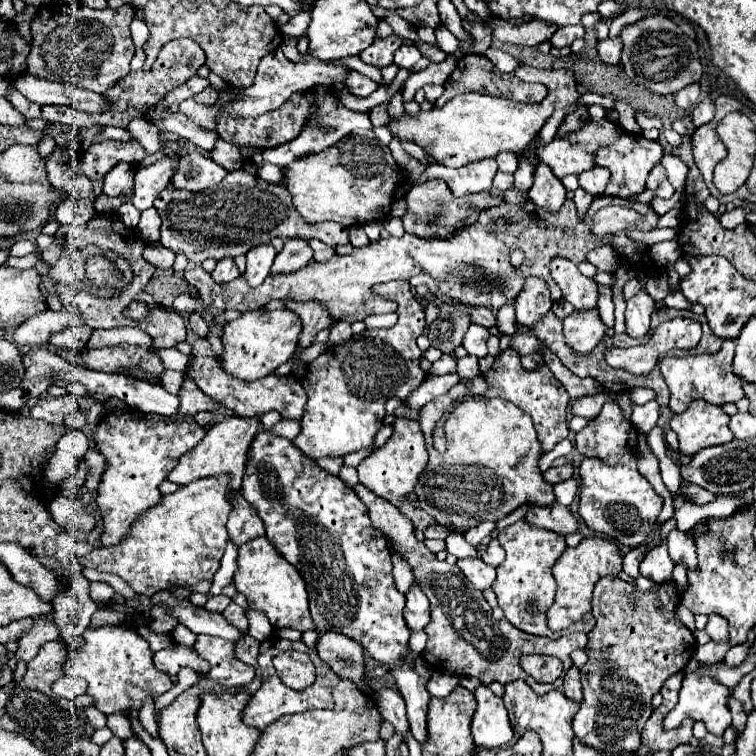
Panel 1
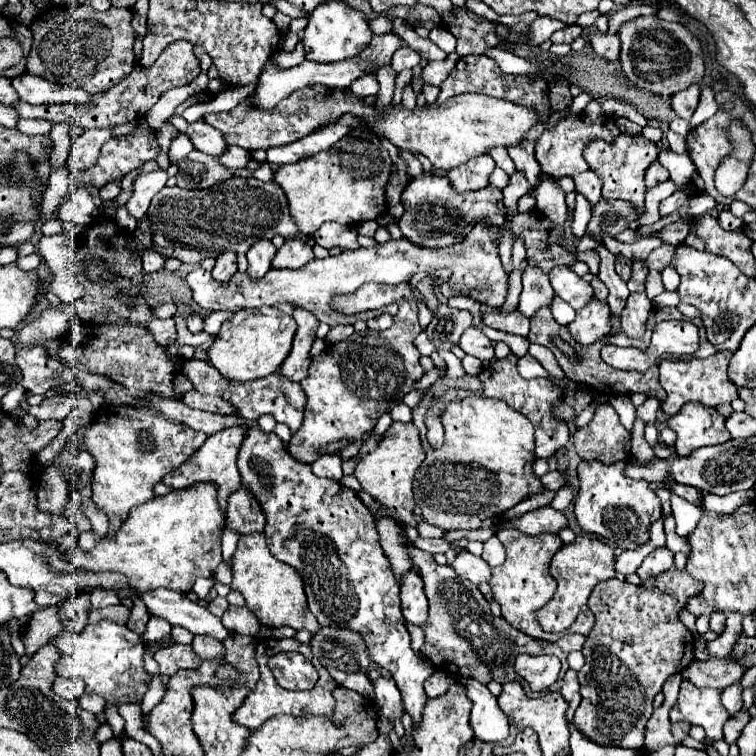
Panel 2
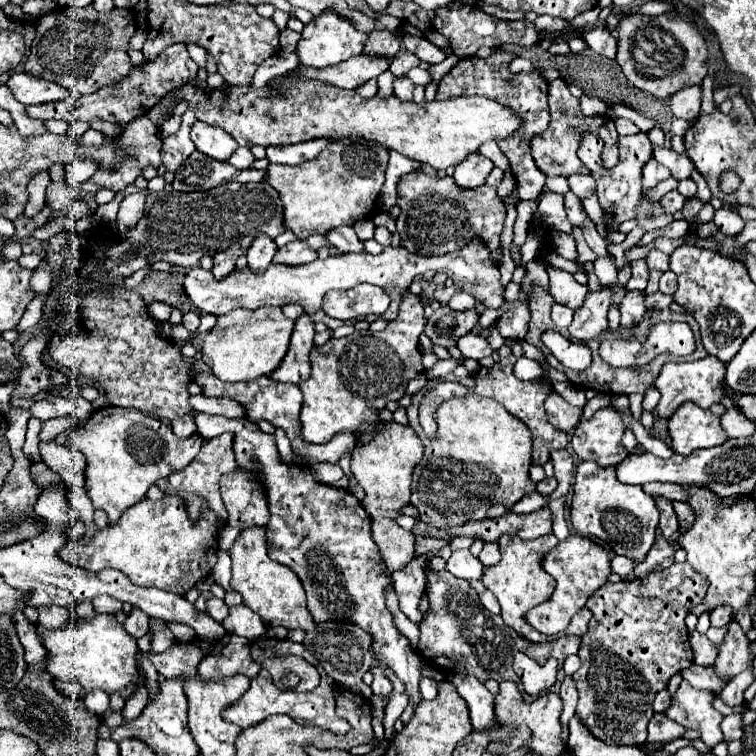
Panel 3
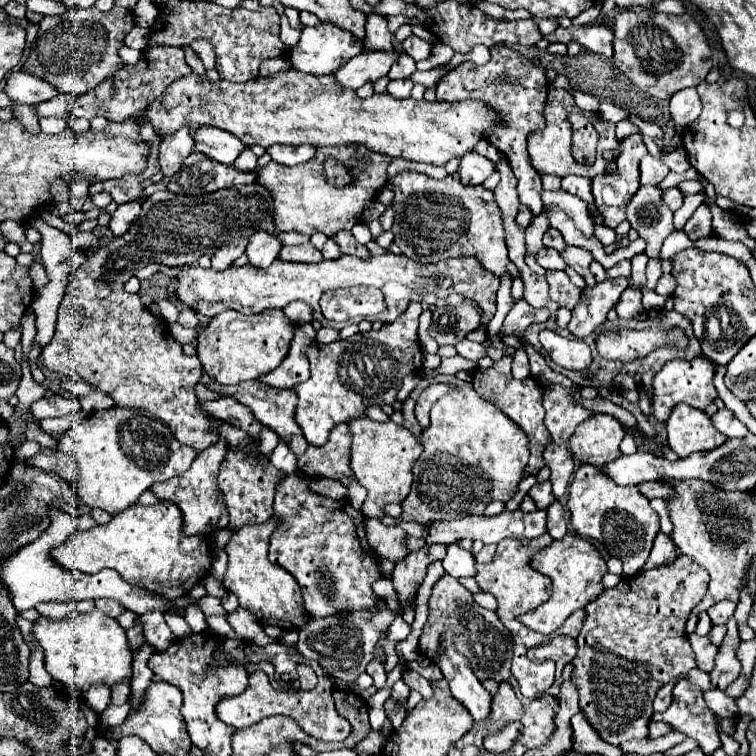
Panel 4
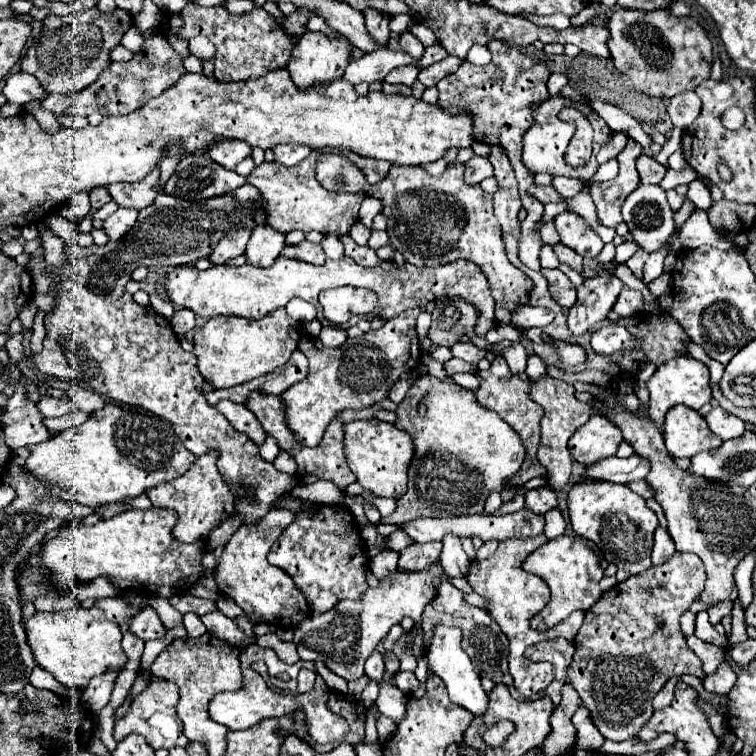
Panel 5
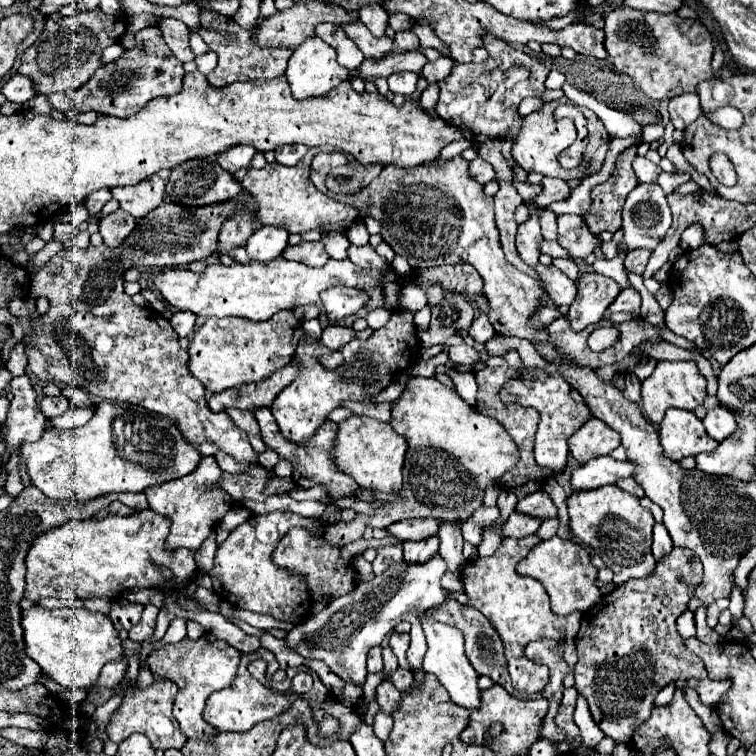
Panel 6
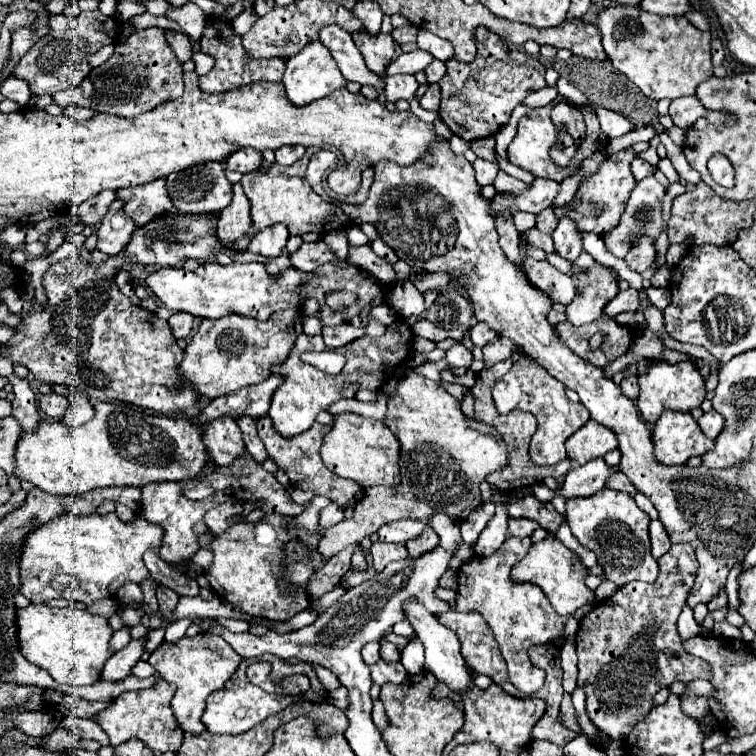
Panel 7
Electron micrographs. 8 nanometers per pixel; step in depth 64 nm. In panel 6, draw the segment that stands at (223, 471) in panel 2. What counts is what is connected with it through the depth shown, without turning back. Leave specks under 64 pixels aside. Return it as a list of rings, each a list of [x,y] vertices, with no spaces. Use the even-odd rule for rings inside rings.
[[[204,456],[200,460],[200,464],[196,466],[194,472],[190,472],[188,476],[176,478],[172,482],[164,482],[164,484],[156,484],[152,488],[146,488],[144,494],[148,496],[148,504],[154,512],[164,514],[172,520],[170,526],[170,548],[192,548],[198,550],[200,544],[214,532],[214,528],[222,522],[222,518],[234,508],[234,500],[228,496],[228,492],[224,492],[218,486],[218,480],[222,476],[216,460],[212,460],[214,456]]]

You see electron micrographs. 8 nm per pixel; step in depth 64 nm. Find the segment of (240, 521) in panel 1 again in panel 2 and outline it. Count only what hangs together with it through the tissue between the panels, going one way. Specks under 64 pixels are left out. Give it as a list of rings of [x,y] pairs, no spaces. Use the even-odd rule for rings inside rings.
[[[240,486],[230,498],[228,498],[228,510],[226,510],[226,526],[240,536],[246,534],[262,534],[264,532],[264,514],[260,512],[260,506],[256,500],[248,496],[248,490]]]

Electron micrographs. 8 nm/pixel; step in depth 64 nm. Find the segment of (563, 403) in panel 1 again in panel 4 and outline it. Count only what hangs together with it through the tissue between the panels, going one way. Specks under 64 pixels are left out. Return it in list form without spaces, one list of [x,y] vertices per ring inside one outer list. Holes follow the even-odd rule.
[[[504,356],[498,362],[494,362],[494,366],[488,370],[474,370],[472,382],[474,382],[474,390],[482,398],[500,406],[500,410],[504,410],[504,414],[508,414],[508,418],[512,418],[528,434],[528,438],[530,438],[530,462],[528,462],[526,474],[536,474],[546,464],[542,452],[552,442],[548,428],[544,426],[544,408],[542,408],[544,386],[536,378],[516,380],[510,372],[510,364],[512,364],[512,356]]]

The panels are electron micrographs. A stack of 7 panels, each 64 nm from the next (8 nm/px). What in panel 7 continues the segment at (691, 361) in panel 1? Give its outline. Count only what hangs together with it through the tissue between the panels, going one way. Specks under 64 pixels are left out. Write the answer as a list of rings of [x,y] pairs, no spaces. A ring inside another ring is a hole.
[[[690,360],[678,362],[678,364],[654,362],[652,368],[648,370],[648,374],[638,378],[638,384],[640,384],[638,410],[640,410],[640,416],[644,418],[644,422],[650,424],[650,426],[656,424],[656,420],[662,416],[662,412],[666,408],[690,412],[692,408],[698,408],[702,404],[702,400],[706,398],[704,378],[702,378],[702,374],[696,370],[696,366]]]

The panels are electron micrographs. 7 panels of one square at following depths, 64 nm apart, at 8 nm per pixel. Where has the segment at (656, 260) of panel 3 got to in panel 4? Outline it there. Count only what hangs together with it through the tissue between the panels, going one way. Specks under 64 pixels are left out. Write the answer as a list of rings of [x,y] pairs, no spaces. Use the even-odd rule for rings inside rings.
[[[640,186],[636,196],[628,204],[628,220],[632,228],[638,230],[638,234],[648,242],[644,254],[648,258],[660,260],[662,270],[670,272],[672,266],[660,258],[660,246],[664,238],[674,230],[674,224],[672,224],[672,212],[668,206],[660,202],[660,196],[662,196],[660,188]]]

